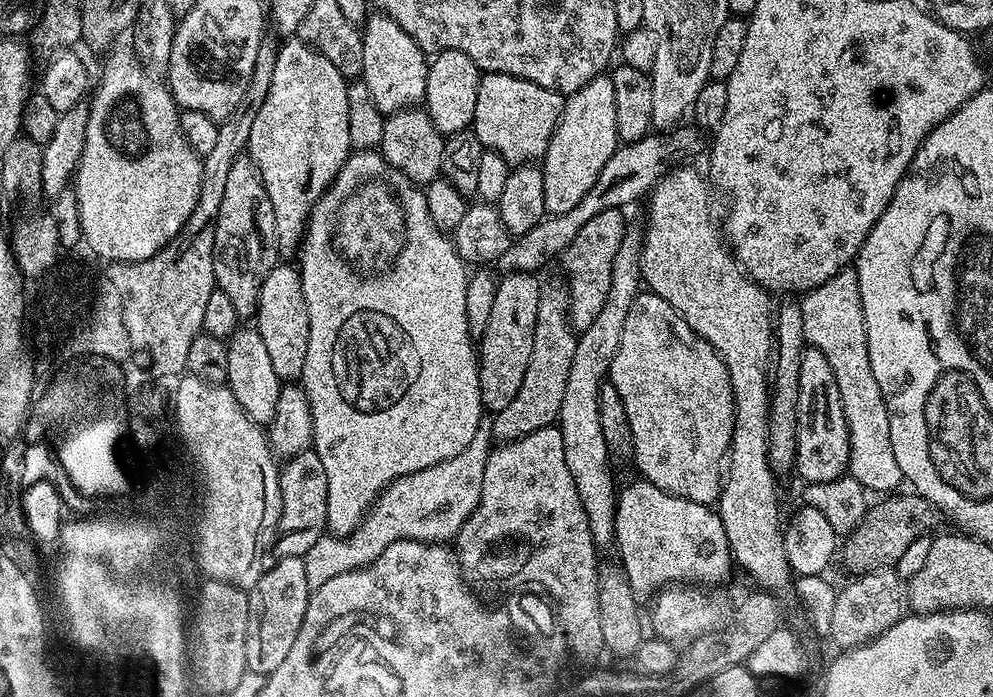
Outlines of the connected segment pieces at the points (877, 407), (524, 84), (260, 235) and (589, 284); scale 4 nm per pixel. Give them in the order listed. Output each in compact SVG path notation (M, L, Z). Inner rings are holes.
M845 270L834 274L822 286L803 293L799 301L802 310L802 330L805 341L811 347L822 350L826 354L826 362L830 362L830 370L840 378L842 394L842 410L846 410L846 422L850 434L850 458L847 475L854 477L869 493L892 494L902 484L904 475L898 470L898 461L894 459L894 446L890 446L890 418L888 407L882 398L882 390L878 390L878 381L874 379L874 370L870 370L870 350L866 342L866 318L862 314L862 298L855 271Z
M486 72L478 82L478 102L470 128L487 151L506 158L509 166L531 164L539 161L550 145L564 102L561 93L546 90L546 86L510 74Z
M245 154L236 159L234 166L230 166L222 210L218 210L214 238L216 287L229 295L234 302L234 310L238 310L242 318L255 317L262 282L266 282L266 274L270 274L277 263L274 206L270 202L270 194L266 194L266 186L255 162L251 156Z
M606 209L597 214L570 242L562 253L564 272L568 286L568 319L573 328L583 330L598 318L602 306L606 306L606 296L610 294L610 278L614 270L614 256L622 246L622 238L626 227L625 213L621 209ZM568 275L568 276L567 276Z

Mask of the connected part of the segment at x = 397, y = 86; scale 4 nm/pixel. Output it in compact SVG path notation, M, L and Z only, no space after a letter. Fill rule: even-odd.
M383 14L369 15L368 21L362 25L362 35L362 78L378 110L391 114L419 105L424 99L430 60L418 42L414 42L394 18Z

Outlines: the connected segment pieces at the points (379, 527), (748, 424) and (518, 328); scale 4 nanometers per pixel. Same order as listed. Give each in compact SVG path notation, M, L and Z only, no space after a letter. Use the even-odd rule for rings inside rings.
M485 418L478 426L478 434L474 434L474 442L470 442L470 446L466 446L466 450L462 450L462 454L454 454L454 458L446 458L434 466L426 466L426 470L406 474L388 485L386 491L364 517L363 524L356 529L351 538L325 534L321 540L314 542L314 546L310 546L310 550L304 555L306 582L309 589L322 586L322 582L334 578L334 574L342 574L371 564L374 558L378 558L378 554L382 554L382 550L386 550L386 546L399 540L421 540L427 544L455 541L456 535L460 533L460 527L468 521L470 514L476 509L482 498L482 474L486 470L488 454L493 447L492 422L491 419Z
M676 166L669 170L652 188L650 195L647 197L648 202L648 224L643 225L644 230L644 249L640 255L640 274L647 291L658 294L658 298L666 298L674 310L694 330L703 340L710 342L714 350L722 358L726 370L730 374L730 384L732 393L736 399L736 421L734 422L734 434L732 435L732 447L728 450L726 457L726 475L724 477L724 488L720 492L718 501L718 511L722 518L722 526L726 526L726 542L732 551L732 558L737 569L749 572L757 580L759 587L764 590L778 590L776 588L788 588L793 583L794 573L790 562L786 558L786 546L784 545L784 524L782 516L780 520L780 496L776 493L777 473L772 471L768 461L768 402L770 399L770 361L774 356L774 304L771 304L769 293L765 292L760 285L755 284L747 272L744 271L739 260L736 259L731 247L726 243L725 237L716 229L716 224L712 221L712 196L708 193L710 184L707 179L704 180L695 172L692 166Z
M510 272L499 277L494 294L494 306L490 310L490 322L486 322L486 330L478 338L478 382L485 409L495 414L510 406L514 394L522 386L522 377L526 375L526 366L530 366L530 350L534 350L534 326L538 322L538 298L541 281L531 272Z

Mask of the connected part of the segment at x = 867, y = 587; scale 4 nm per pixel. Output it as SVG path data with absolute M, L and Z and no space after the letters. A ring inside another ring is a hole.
M891 567L875 568L873 572L857 575L836 593L834 614L831 615L831 643L841 644L839 647L847 650L870 642L900 620L905 604L906 592L902 579Z

